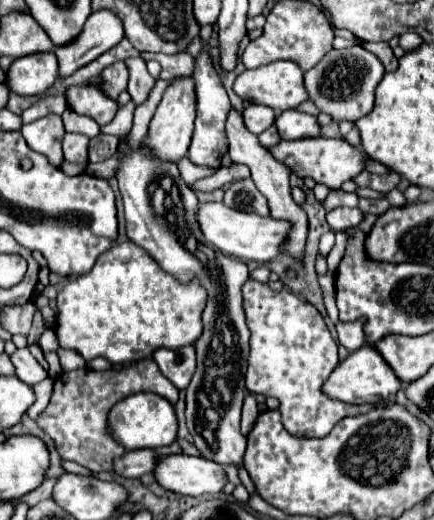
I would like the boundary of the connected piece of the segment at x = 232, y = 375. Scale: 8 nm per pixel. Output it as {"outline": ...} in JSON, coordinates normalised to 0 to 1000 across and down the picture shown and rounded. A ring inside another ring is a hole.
{"outline":[[[334,277],[297,288],[297,296],[274,296],[274,323],[265,342],[288,392],[293,454],[334,477],[343,492],[394,531],[422,546],[459,538],[477,558],[477,588],[468,596],[468,642],[449,658],[454,673],[454,712],[440,738],[431,742],[431,823],[445,838],[445,854],[463,877],[495,885],[505,892],[560,896],[560,873],[569,842],[551,831],[555,781],[565,765],[565,715],[574,685],[574,631],[560,604],[555,550],[574,535],[569,508],[518,492],[491,469],[477,469],[459,431],[449,423],[454,373],[417,346],[408,315],[366,308],[348,300]],[[477,777],[523,777],[500,823],[491,831],[491,850],[477,850],[463,835],[459,796],[477,792]]]}

